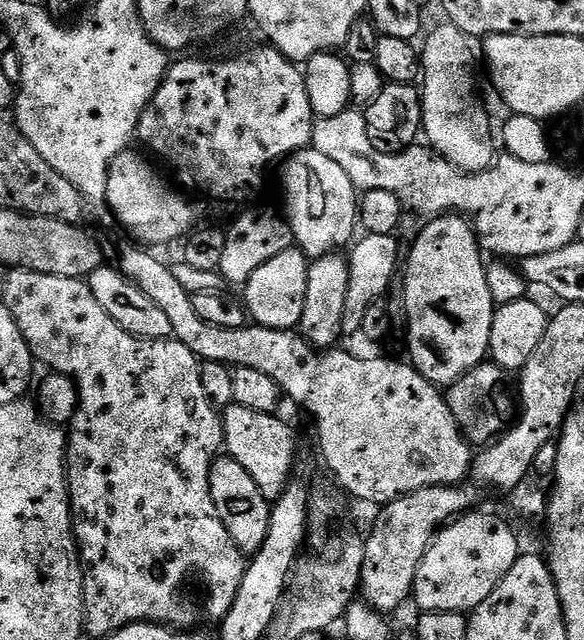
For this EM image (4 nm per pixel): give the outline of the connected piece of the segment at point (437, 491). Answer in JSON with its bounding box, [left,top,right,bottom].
[359,484,477,616]

